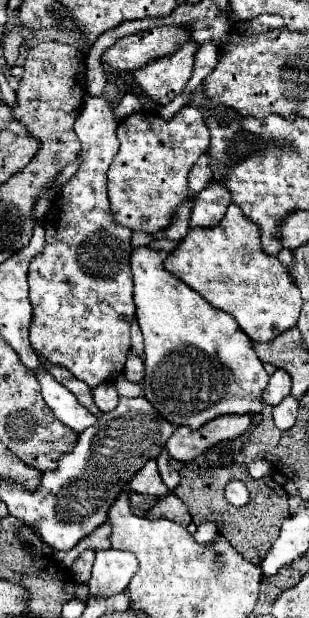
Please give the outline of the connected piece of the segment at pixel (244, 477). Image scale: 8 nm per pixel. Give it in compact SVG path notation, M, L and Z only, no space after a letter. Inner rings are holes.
M230 465L230 467L208 467L208 469L180 469L180 485L176 487L176 497L184 501L188 507L192 521L196 525L212 521L218 527L218 533L228 539L228 543L248 561L262 563L272 543L278 539L280 523L290 515L288 511L288 493L282 485L278 485L272 477L252 479L248 475L246 465ZM232 479L240 479L246 483L250 491L250 501L246 507L234 507L224 499L224 485Z

